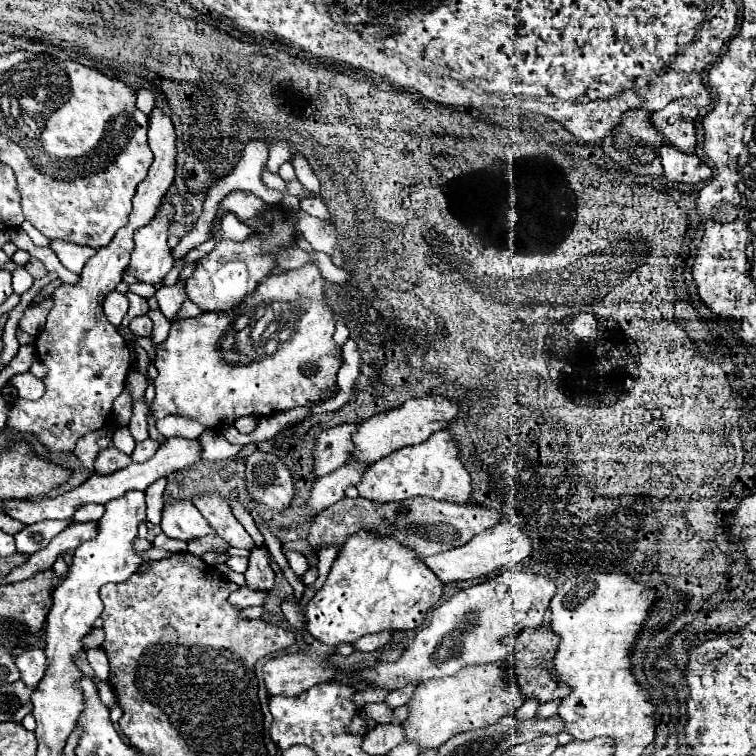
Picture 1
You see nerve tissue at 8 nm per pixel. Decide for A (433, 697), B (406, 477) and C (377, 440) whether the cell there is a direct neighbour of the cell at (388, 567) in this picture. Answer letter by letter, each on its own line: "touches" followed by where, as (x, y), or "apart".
A: apart
B: apart
C: apart

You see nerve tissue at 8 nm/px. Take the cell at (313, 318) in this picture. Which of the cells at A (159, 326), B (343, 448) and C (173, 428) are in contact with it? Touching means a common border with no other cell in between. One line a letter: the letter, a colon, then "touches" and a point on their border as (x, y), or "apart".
A: touches (166, 336)
B: apart
C: touches (185, 416)

